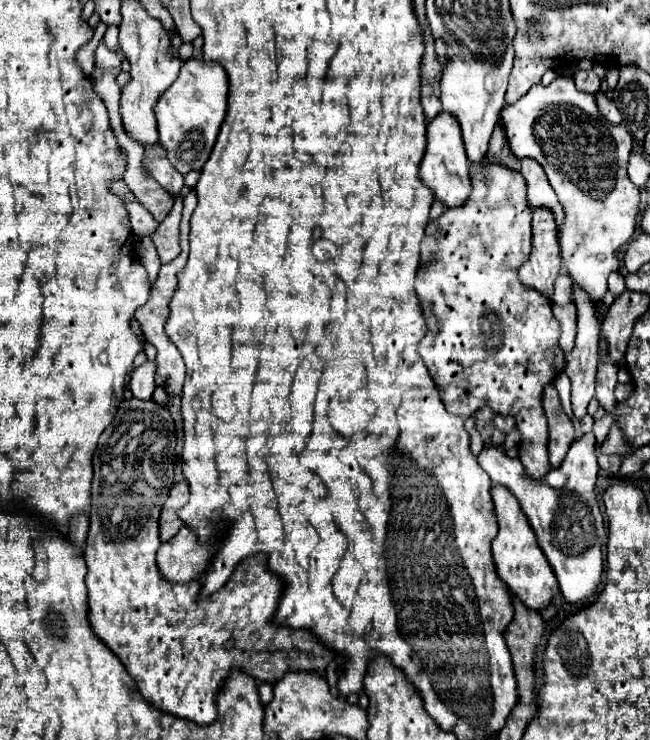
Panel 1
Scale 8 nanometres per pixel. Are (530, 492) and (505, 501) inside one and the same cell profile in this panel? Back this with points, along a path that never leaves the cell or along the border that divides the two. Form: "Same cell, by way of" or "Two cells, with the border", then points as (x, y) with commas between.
Two cells, with the border (493, 485), (506, 486), (516, 496), (522, 511), (524, 511), (529, 524), (532, 526), (533, 532), (536, 534), (538, 545), (544, 552), (552, 569)

